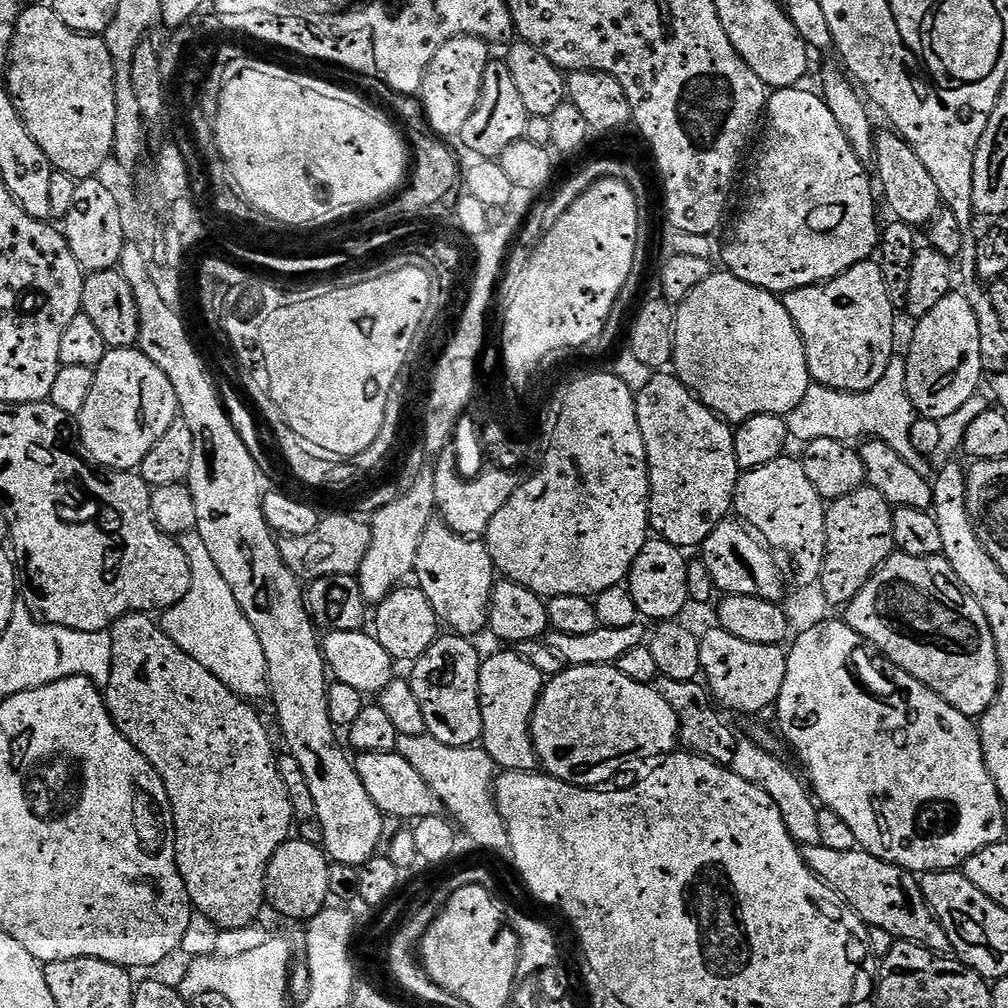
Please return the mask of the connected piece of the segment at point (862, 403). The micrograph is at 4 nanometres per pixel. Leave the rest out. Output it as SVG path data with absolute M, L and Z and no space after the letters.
M889 366L886 373L870 388L862 392L838 391L824 385L809 385L805 398L792 412L787 413L789 437L805 444L818 438L834 438L845 442L867 442L878 439L892 446L909 463L917 463L919 456L909 434L915 429L918 413L905 386L903 366Z

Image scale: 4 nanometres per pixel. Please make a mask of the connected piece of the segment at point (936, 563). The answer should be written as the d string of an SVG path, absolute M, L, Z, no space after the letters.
M893 554L846 605L847 624L865 641L877 644L898 667L925 688L932 689L962 715L979 718L994 702L1000 689L1000 659L990 622L974 595L961 584L954 567L943 555Z

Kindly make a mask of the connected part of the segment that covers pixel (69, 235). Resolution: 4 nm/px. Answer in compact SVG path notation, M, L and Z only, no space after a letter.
M98 177L81 179L73 194L62 230L75 260L87 273L111 271L119 265L124 236L118 201Z

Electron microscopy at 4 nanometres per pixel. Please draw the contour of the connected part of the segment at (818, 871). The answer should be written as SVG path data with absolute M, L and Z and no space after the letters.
M819 842L807 845L803 853L808 869L825 880L865 925L877 924L882 931L889 932L892 938L910 940L934 952L944 954L949 951L944 927L929 908L920 889L919 879L908 869L886 862L859 846L838 849Z

